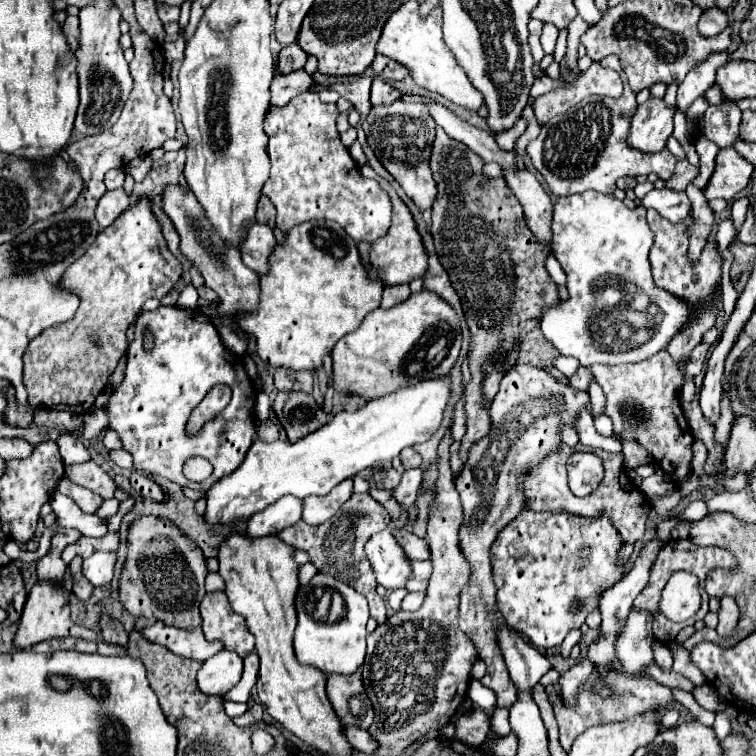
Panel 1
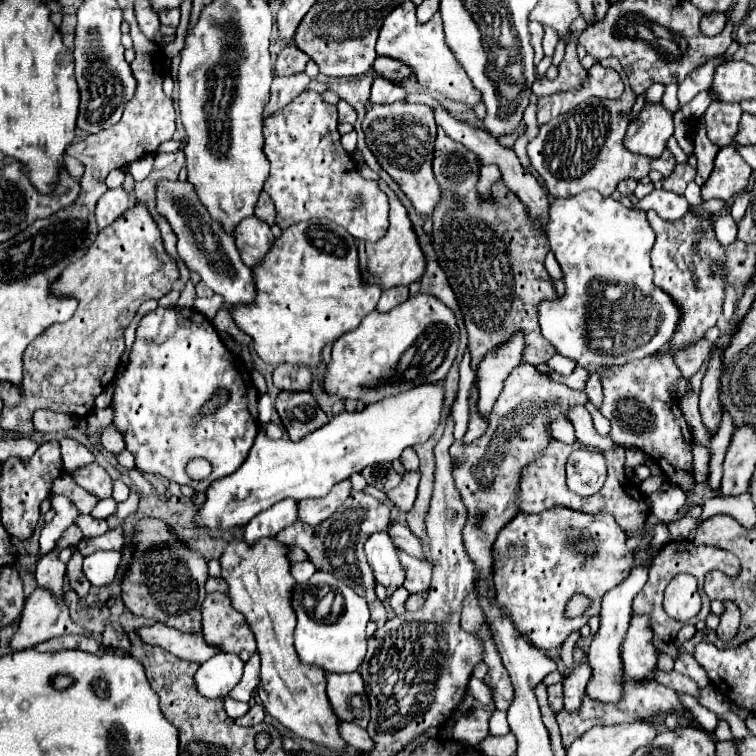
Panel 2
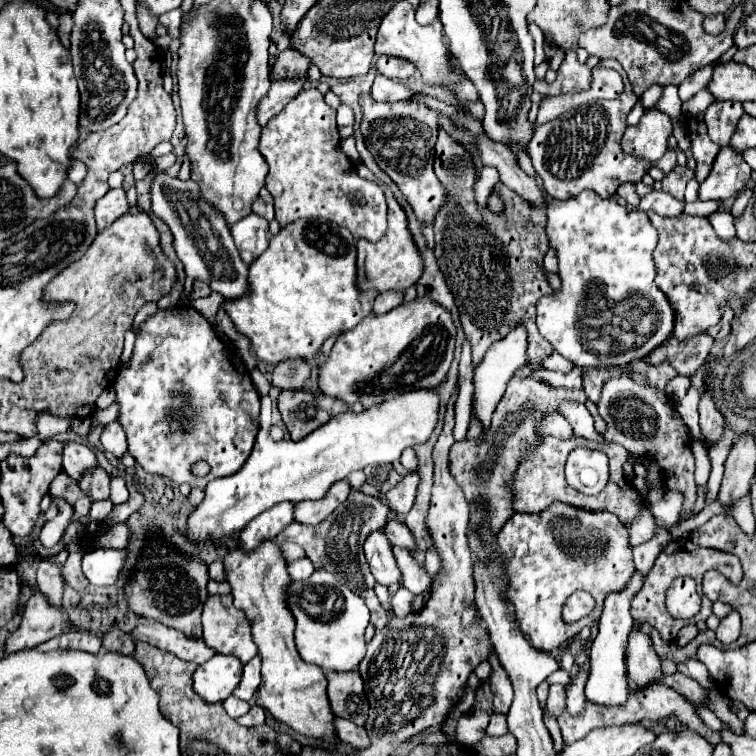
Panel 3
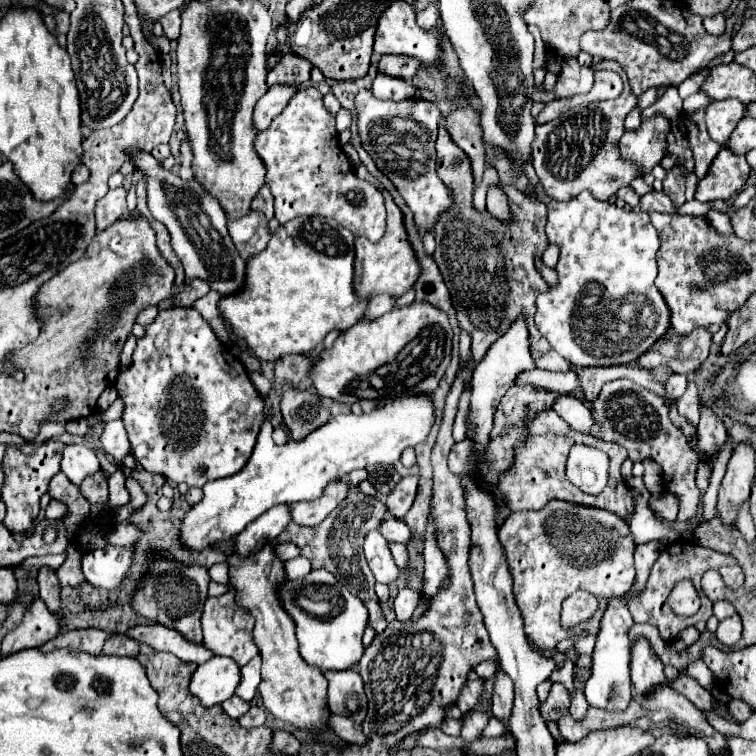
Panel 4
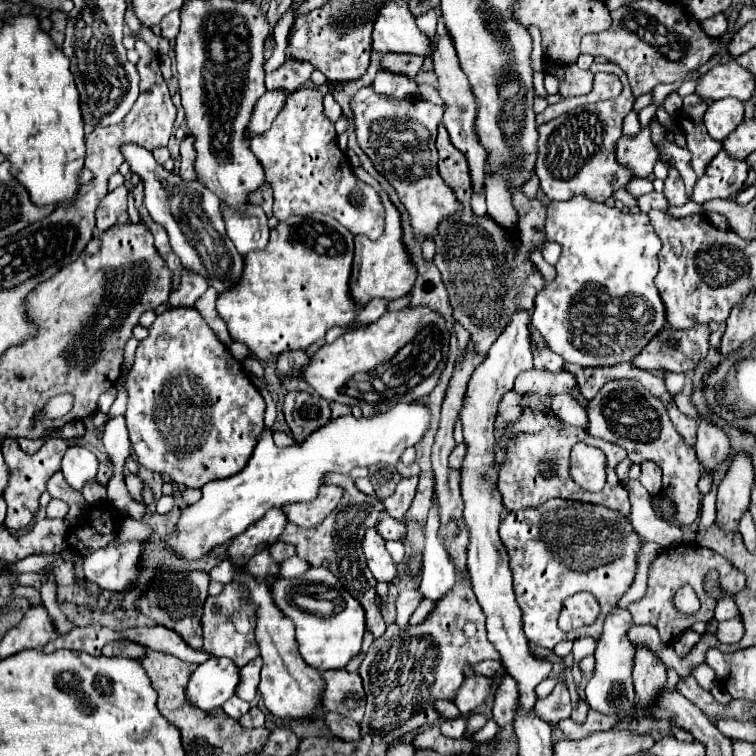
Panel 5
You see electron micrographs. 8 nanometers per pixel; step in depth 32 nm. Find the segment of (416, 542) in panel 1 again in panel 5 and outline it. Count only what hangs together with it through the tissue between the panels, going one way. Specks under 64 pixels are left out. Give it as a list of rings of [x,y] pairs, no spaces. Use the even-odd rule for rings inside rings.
[[[382,514],[376,530],[384,540],[400,540],[400,542],[404,542],[404,536],[406,536],[406,524],[402,520],[400,522],[394,520],[388,514]]]

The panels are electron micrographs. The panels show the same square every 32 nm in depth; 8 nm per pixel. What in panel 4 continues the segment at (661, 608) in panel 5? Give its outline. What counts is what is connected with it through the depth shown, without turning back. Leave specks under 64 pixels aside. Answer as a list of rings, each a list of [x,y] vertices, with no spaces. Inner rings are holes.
[[[676,540],[676,542],[672,542],[670,546],[666,546],[666,548],[660,552],[660,556],[658,556],[658,560],[654,562],[654,566],[652,566],[652,572],[650,572],[650,576],[648,576],[648,582],[646,582],[644,592],[642,592],[640,596],[632,598],[630,604],[628,604],[634,622],[648,622],[648,624],[656,626],[656,628],[660,630],[662,640],[666,640],[666,642],[676,640],[676,636],[678,636],[678,632],[680,632],[682,628],[692,626],[692,624],[696,624],[696,622],[700,622],[700,620],[706,622],[706,620],[712,616],[712,602],[702,594],[702,590],[700,590],[700,578],[702,578],[702,574],[704,574],[706,570],[710,570],[710,568],[716,568],[716,570],[722,574],[724,582],[726,582],[730,588],[738,588],[738,586],[742,586],[742,582],[744,582],[744,572],[742,572],[742,568],[738,566],[736,558],[732,558],[732,556],[728,556],[728,554],[720,554],[720,552],[716,552],[716,550],[710,550],[710,548],[692,544],[692,542],[688,542],[688,540]],[[682,578],[690,578],[690,580],[694,582],[696,590],[700,592],[700,598],[702,598],[702,608],[700,608],[692,618],[676,616],[676,614],[668,608],[668,604],[666,604],[666,598],[668,598],[670,590],[672,590],[674,584],[676,584],[678,580],[682,580]]]

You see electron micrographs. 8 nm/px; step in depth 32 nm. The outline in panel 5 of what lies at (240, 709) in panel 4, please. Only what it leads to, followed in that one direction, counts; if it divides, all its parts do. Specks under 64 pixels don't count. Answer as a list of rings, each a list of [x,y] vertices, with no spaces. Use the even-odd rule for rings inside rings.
[[[232,696],[224,706],[224,712],[230,716],[230,718],[240,718],[240,716],[244,716],[248,710],[250,710],[250,704],[248,702],[244,702],[244,700],[240,700],[238,696]]]

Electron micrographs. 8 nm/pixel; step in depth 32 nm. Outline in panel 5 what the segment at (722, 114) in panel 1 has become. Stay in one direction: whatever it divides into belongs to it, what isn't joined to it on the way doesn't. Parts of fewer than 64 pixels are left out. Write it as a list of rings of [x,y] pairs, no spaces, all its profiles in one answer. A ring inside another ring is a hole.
[[[724,98],[708,104],[708,110],[704,114],[704,124],[714,140],[724,142],[728,134],[736,130],[742,118],[744,118],[744,104],[740,100]]]

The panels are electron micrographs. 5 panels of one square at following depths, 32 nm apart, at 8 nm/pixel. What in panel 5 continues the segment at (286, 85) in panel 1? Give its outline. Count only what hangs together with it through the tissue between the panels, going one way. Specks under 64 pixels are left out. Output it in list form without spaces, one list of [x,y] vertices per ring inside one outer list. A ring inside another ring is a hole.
[[[266,92],[254,106],[254,112],[252,112],[252,120],[250,120],[250,126],[248,130],[256,136],[256,134],[262,134],[270,128],[272,120],[280,114],[280,108],[284,106],[284,100],[286,96],[290,96],[288,92]]]

